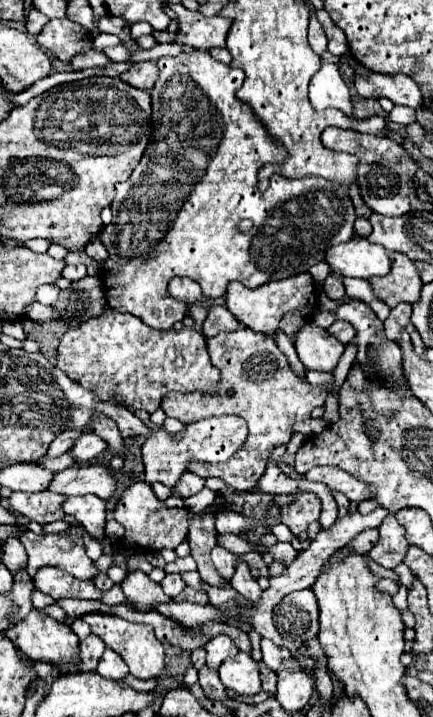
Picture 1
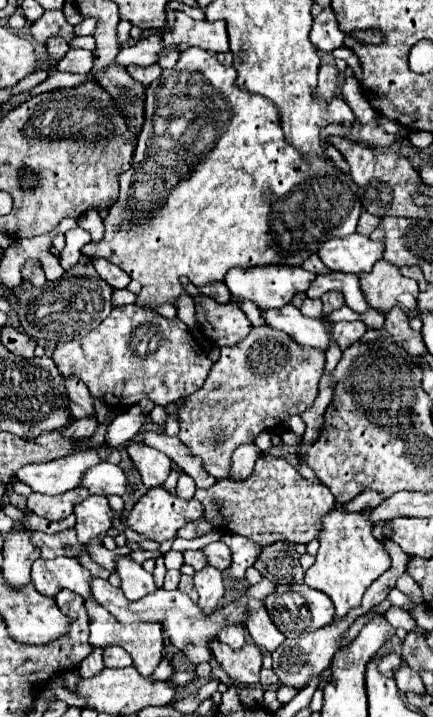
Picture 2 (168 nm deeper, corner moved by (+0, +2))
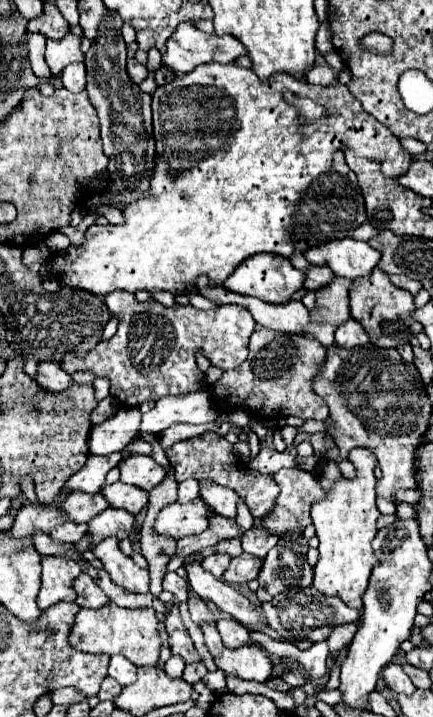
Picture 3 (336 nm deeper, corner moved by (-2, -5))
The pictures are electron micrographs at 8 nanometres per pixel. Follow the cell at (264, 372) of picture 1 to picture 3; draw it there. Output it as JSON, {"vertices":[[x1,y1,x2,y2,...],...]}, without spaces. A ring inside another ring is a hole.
{"vertices":[[256,329,250,337,250,355,234,371,226,371,212,387,214,397,222,397,230,407,248,407,252,415,296,416,304,421,328,421,326,403,312,391,312,377,324,363,326,349,316,339,272,329],[254,395,254,399,250,399]]}

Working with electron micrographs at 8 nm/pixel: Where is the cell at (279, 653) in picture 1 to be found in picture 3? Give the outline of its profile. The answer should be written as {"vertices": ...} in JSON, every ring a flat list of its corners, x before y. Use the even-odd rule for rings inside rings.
{"vertices":[[194,559,188,565,184,565,188,573,190,587,202,597,214,601,222,611,226,611,230,617,244,625,260,625,262,613,258,607,254,607,246,597,242,597,236,589,232,589,228,583,218,581,208,571,202,569,202,559]]}

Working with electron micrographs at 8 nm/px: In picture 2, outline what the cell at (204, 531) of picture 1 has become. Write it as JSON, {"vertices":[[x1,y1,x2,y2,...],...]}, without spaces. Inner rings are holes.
{"vertices":[[212,542,208,546,202,548,202,552,206,554,208,564,218,568,220,571,226,570,231,564,231,551,224,542]]}

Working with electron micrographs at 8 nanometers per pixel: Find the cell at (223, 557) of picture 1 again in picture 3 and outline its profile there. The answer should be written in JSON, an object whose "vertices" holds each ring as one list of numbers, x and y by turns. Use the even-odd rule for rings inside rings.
{"vertices":[[202,625,202,633,206,639,206,647,214,657,214,663,226,675,236,675,258,683,264,683,268,679,272,671,272,661,266,655,264,647,256,643,248,643,238,649,228,649,222,645,216,625]]}

